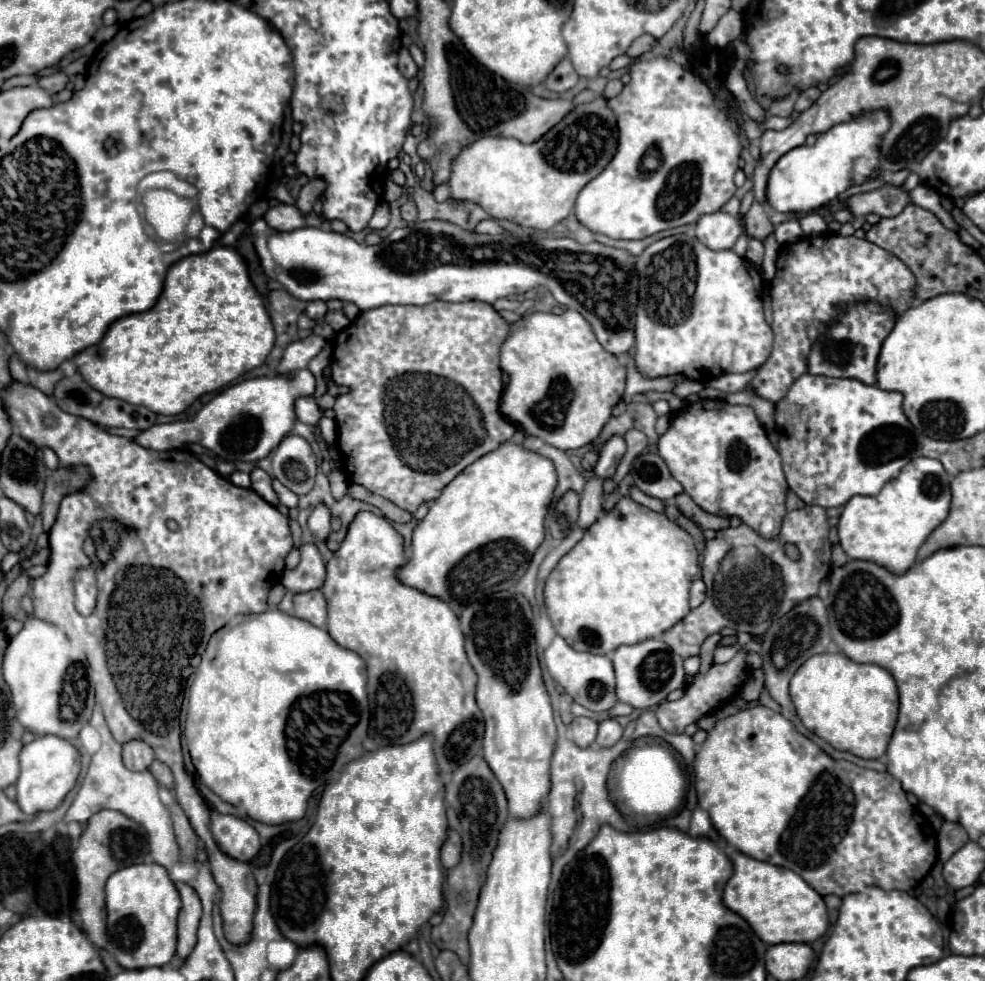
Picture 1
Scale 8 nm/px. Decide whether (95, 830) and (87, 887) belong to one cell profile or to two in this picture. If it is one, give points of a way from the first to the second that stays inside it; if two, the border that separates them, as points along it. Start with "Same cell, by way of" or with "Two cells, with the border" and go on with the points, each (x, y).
Same cell, by way of (90, 845), (93, 860)

